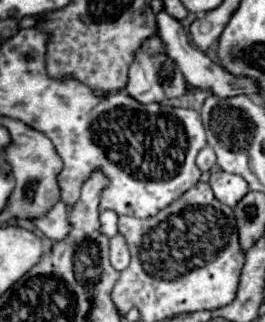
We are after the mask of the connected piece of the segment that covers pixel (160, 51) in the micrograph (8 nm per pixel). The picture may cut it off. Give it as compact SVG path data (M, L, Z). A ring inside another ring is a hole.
M156 31L148 39L144 39L142 47L136 51L126 91L142 103L154 103L154 101L162 103L164 101L162 69L166 59L168 59L166 45L160 39L160 33Z

